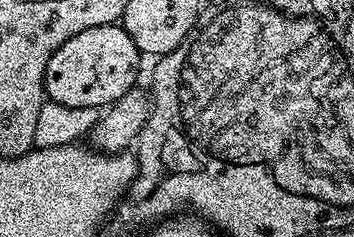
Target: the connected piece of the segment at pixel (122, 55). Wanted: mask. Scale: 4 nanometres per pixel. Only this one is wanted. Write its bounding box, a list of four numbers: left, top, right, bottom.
[43,24,141,109]

